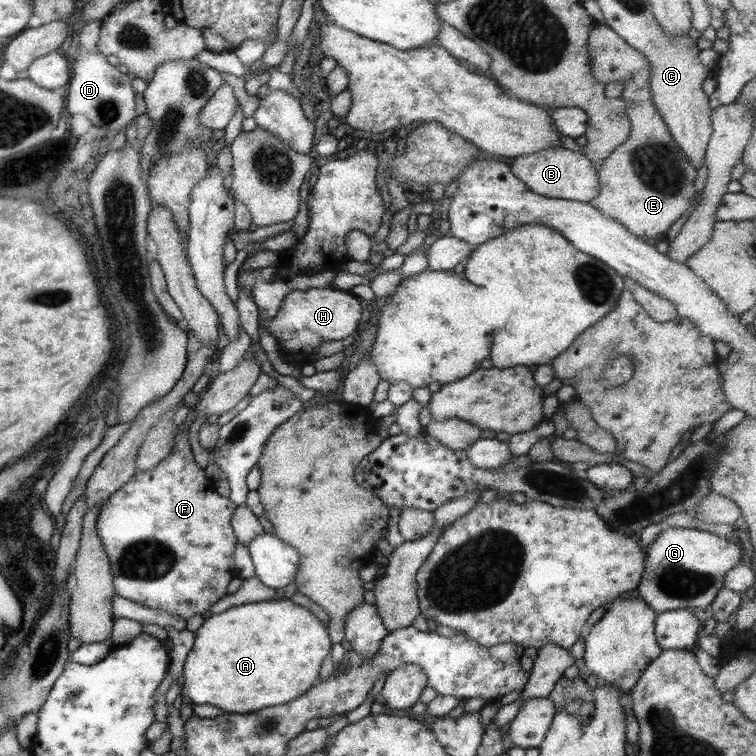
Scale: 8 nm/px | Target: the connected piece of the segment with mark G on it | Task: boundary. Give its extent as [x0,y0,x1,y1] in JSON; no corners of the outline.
[637,527,742,614]

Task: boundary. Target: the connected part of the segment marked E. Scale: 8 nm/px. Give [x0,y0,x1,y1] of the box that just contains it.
[587,24,698,241]

